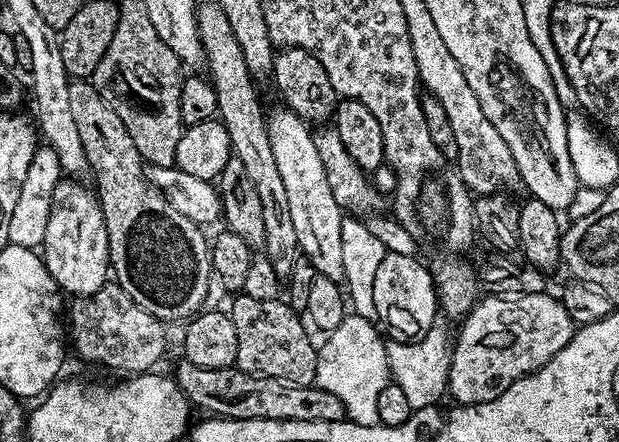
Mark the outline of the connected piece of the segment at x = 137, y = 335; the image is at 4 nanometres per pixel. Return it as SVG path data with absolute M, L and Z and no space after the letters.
M114 282L104 284L101 290L97 290L93 294L72 299L69 304L69 312L70 308L71 340L75 343L75 352L81 359L88 360L91 364L104 364L107 368L120 368L120 370L123 371L123 374L142 374L144 372L150 372L156 367L155 363L162 358L163 351L167 348L167 332L163 329L166 328L164 321L158 320L155 316L150 316L145 310L141 310L141 306L137 306L137 302L133 302L133 298L129 298L129 294L125 294L125 290L120 288L119 285Z

